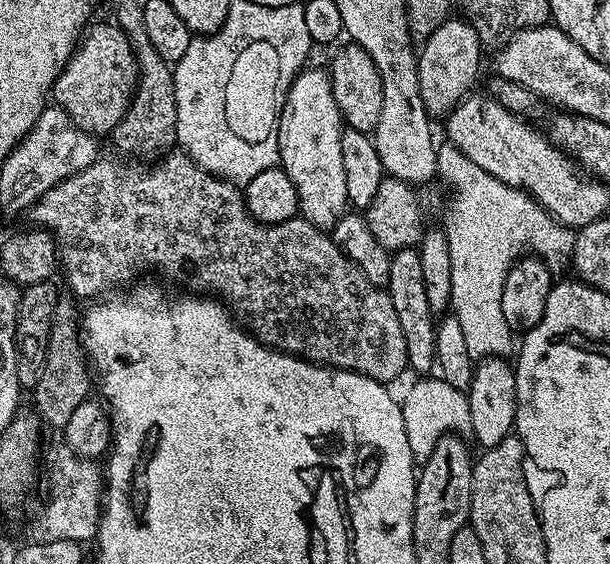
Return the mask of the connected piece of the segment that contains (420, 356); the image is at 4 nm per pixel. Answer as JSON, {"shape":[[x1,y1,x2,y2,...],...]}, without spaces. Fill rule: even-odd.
{"shape":[[404,247,401,251,392,252,390,261,390,281,387,286,391,305,395,305,395,313,399,316,399,325,403,329,403,341,407,341,407,361,418,376,425,377,437,367,435,312,427,302,427,285,423,281,423,261,420,250]]}

